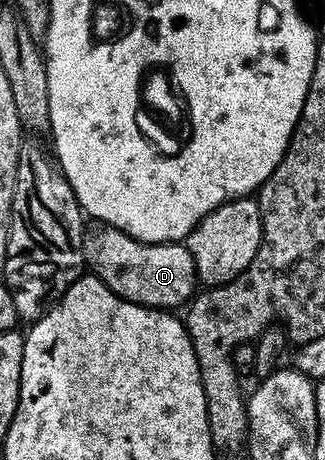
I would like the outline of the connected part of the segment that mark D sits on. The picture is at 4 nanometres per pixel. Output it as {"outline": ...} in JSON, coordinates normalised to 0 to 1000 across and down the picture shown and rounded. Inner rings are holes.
{"outline":[[[271,476],[252,493],[249,541],[265,580],[360,643],[486,674],[560,665],[597,641],[597,561],[560,528],[446,530],[314,478]]]}

